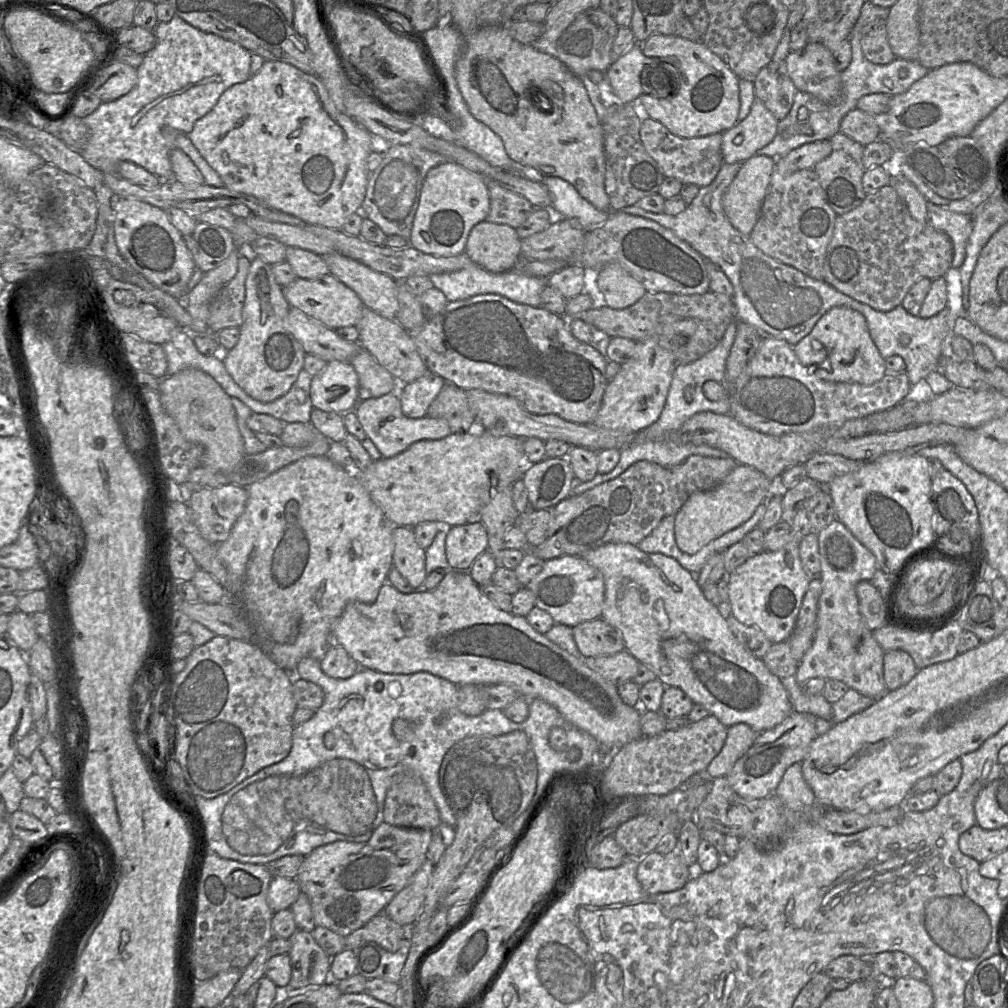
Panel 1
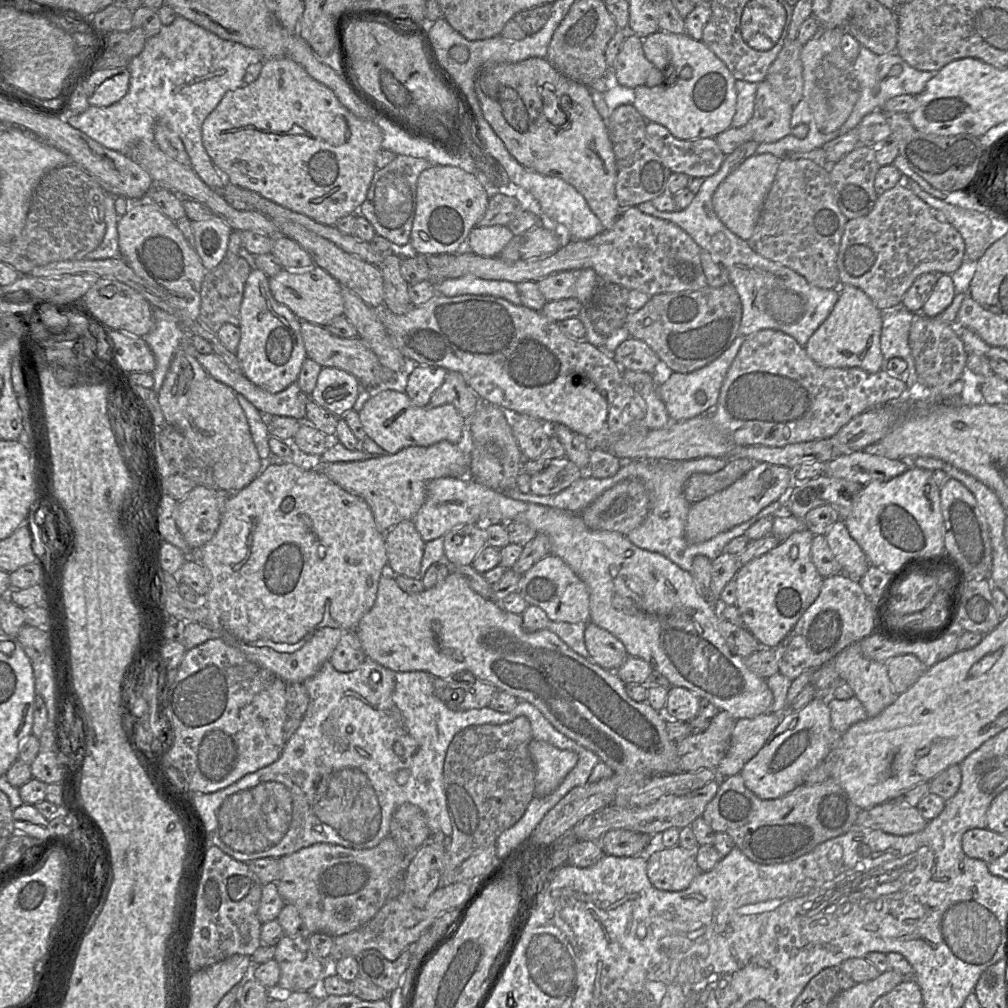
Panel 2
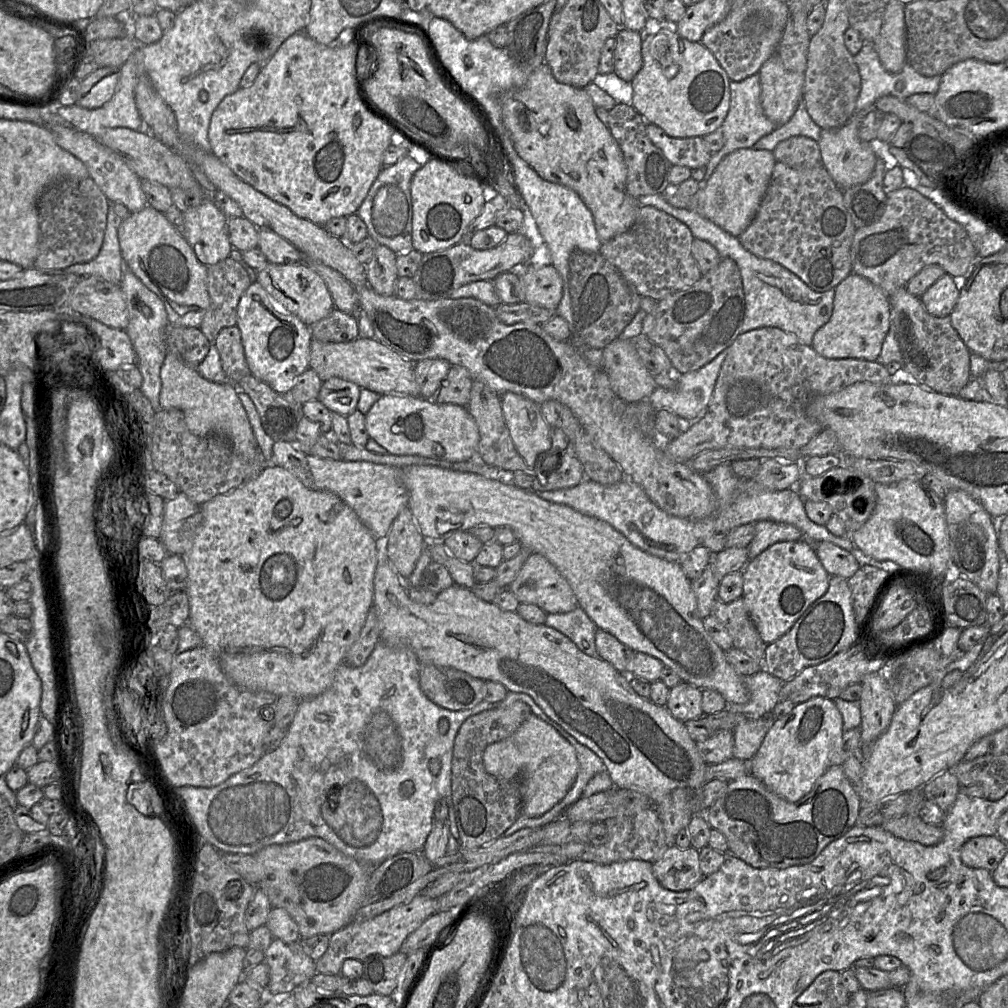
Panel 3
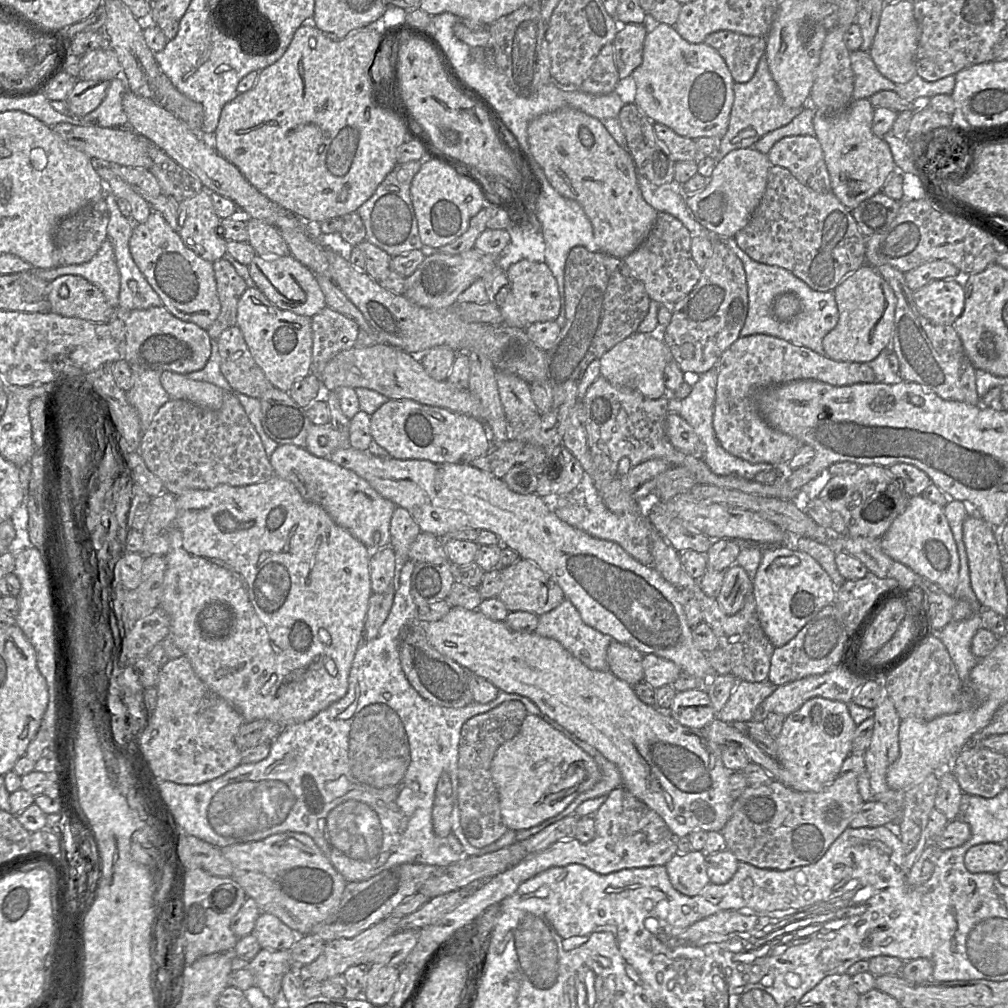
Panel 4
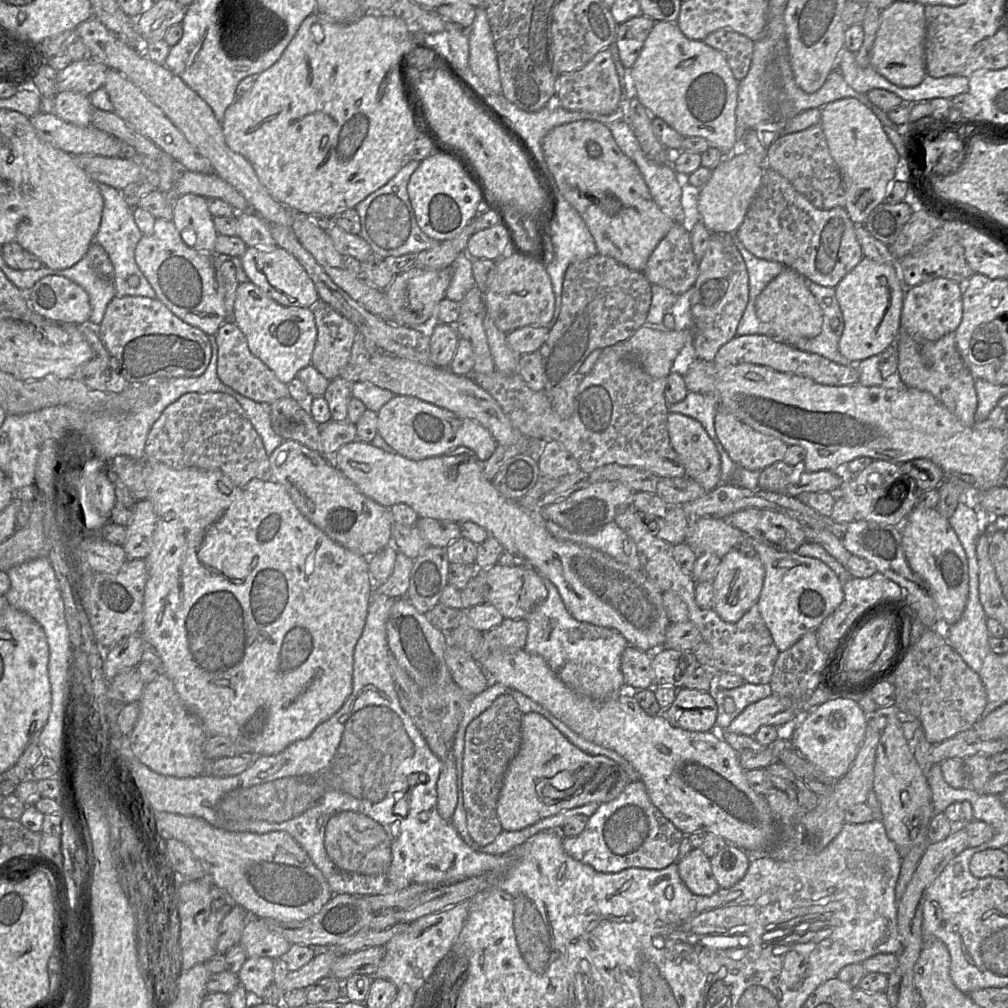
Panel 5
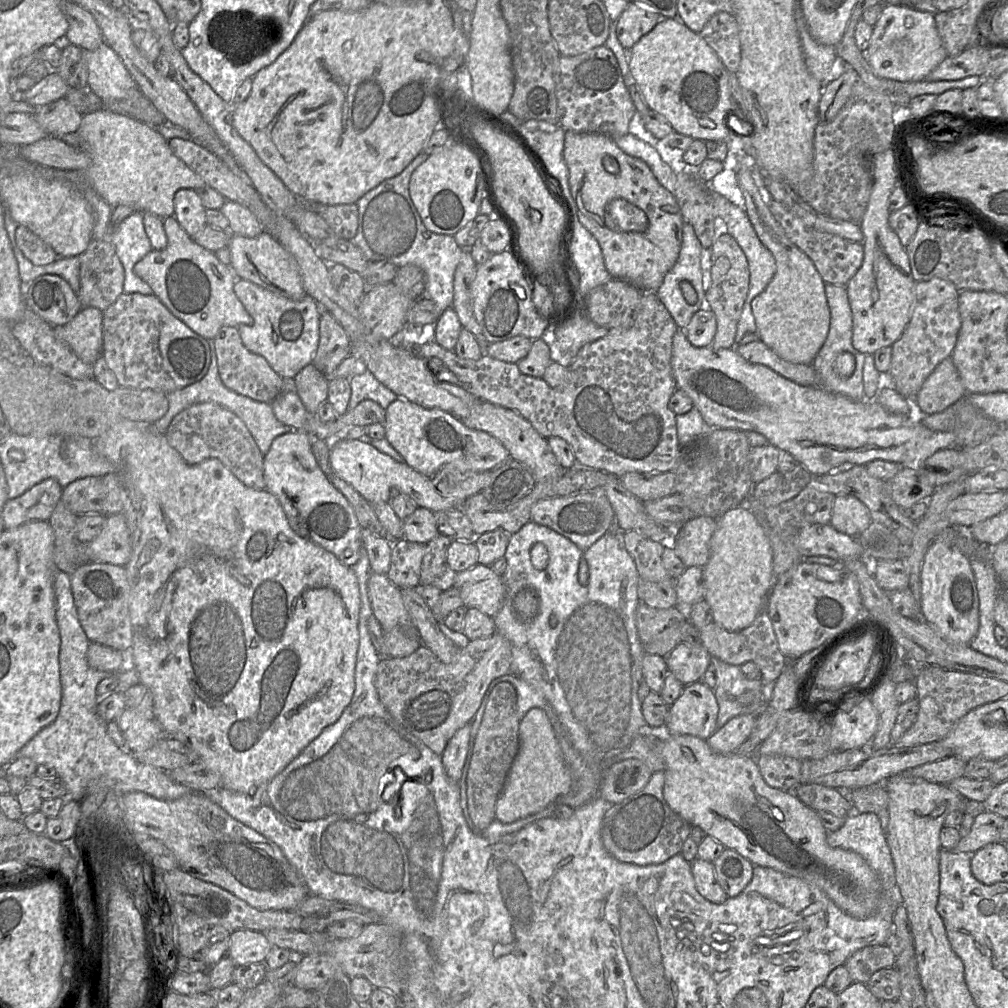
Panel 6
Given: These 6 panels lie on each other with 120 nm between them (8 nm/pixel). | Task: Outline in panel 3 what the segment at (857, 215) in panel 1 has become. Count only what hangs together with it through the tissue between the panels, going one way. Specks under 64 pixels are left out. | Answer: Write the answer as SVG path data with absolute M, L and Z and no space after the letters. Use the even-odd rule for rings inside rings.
M903 186L886 193L884 211L876 222L856 229L850 256L852 273L868 279L890 296L898 288L905 287L912 277L928 265L939 265L953 277L963 275L976 256L976 250L966 230L959 223L948 218L934 202L916 189Z

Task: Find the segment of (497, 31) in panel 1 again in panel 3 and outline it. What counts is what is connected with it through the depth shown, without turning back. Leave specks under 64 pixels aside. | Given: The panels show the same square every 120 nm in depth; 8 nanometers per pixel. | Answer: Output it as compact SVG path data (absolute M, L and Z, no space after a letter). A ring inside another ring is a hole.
M544 62L529 75L520 90L504 94L502 122L519 157L542 179L570 188L579 195L593 216L602 243L632 226L641 205L626 191L627 168L623 153L609 128L597 117L595 106L583 88L558 82Z

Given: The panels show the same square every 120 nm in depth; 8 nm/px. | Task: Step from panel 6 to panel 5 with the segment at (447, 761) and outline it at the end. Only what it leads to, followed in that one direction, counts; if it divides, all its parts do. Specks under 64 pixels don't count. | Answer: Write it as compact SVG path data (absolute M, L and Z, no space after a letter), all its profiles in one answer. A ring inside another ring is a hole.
M452 753L442 760L436 790L437 811L443 819L451 821L457 803L456 764Z

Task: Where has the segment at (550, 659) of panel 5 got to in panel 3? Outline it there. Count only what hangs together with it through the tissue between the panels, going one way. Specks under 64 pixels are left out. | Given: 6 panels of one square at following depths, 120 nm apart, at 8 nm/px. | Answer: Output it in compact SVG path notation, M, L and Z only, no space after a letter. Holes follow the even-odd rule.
M579 606L567 613L548 614L544 625L566 636L582 653L597 656L595 635L598 628Z

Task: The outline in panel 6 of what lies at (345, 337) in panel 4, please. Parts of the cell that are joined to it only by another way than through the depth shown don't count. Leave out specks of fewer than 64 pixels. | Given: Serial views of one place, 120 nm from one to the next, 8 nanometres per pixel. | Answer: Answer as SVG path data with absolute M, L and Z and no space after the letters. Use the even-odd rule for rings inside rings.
M321 308L319 342L312 364L329 376L349 354L350 341L345 330L327 310Z

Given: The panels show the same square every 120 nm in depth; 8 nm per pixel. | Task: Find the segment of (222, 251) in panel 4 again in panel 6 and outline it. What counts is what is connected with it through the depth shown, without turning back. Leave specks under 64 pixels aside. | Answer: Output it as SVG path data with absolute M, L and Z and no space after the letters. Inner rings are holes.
M192 189L176 192L173 217L192 239L207 225L206 209L198 193Z

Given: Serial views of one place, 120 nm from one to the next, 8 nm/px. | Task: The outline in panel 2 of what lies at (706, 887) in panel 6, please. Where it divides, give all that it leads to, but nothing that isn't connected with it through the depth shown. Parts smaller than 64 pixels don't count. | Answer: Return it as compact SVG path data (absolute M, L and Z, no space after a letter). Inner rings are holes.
M652 846L646 854L647 875L652 885L663 891L682 891L700 873L695 853L680 846Z

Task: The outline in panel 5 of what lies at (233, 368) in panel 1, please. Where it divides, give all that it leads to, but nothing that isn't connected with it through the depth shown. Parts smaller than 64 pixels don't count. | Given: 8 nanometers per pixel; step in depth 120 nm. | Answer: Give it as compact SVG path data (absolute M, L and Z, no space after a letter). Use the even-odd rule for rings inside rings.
M239 283L232 319L245 336L250 352L260 359L284 384L311 364L316 343L316 325L310 308L283 306L253 283Z

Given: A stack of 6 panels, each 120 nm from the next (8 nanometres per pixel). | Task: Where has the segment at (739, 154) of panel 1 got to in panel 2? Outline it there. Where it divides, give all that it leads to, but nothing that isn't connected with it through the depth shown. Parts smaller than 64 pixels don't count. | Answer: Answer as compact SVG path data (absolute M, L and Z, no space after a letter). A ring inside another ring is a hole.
M764 80L758 84L752 118L742 127L730 127L717 135L718 146L728 155L748 141L758 144L776 142L790 133L793 109L794 106Z

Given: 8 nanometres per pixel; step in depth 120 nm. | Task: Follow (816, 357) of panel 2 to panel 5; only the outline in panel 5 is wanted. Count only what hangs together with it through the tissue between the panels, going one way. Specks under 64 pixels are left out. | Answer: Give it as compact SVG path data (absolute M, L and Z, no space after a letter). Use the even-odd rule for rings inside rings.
M863 257L837 284L835 297L844 322L838 349L851 363L879 355L895 343L899 336L905 287L898 279L894 265L878 263L867 257Z

